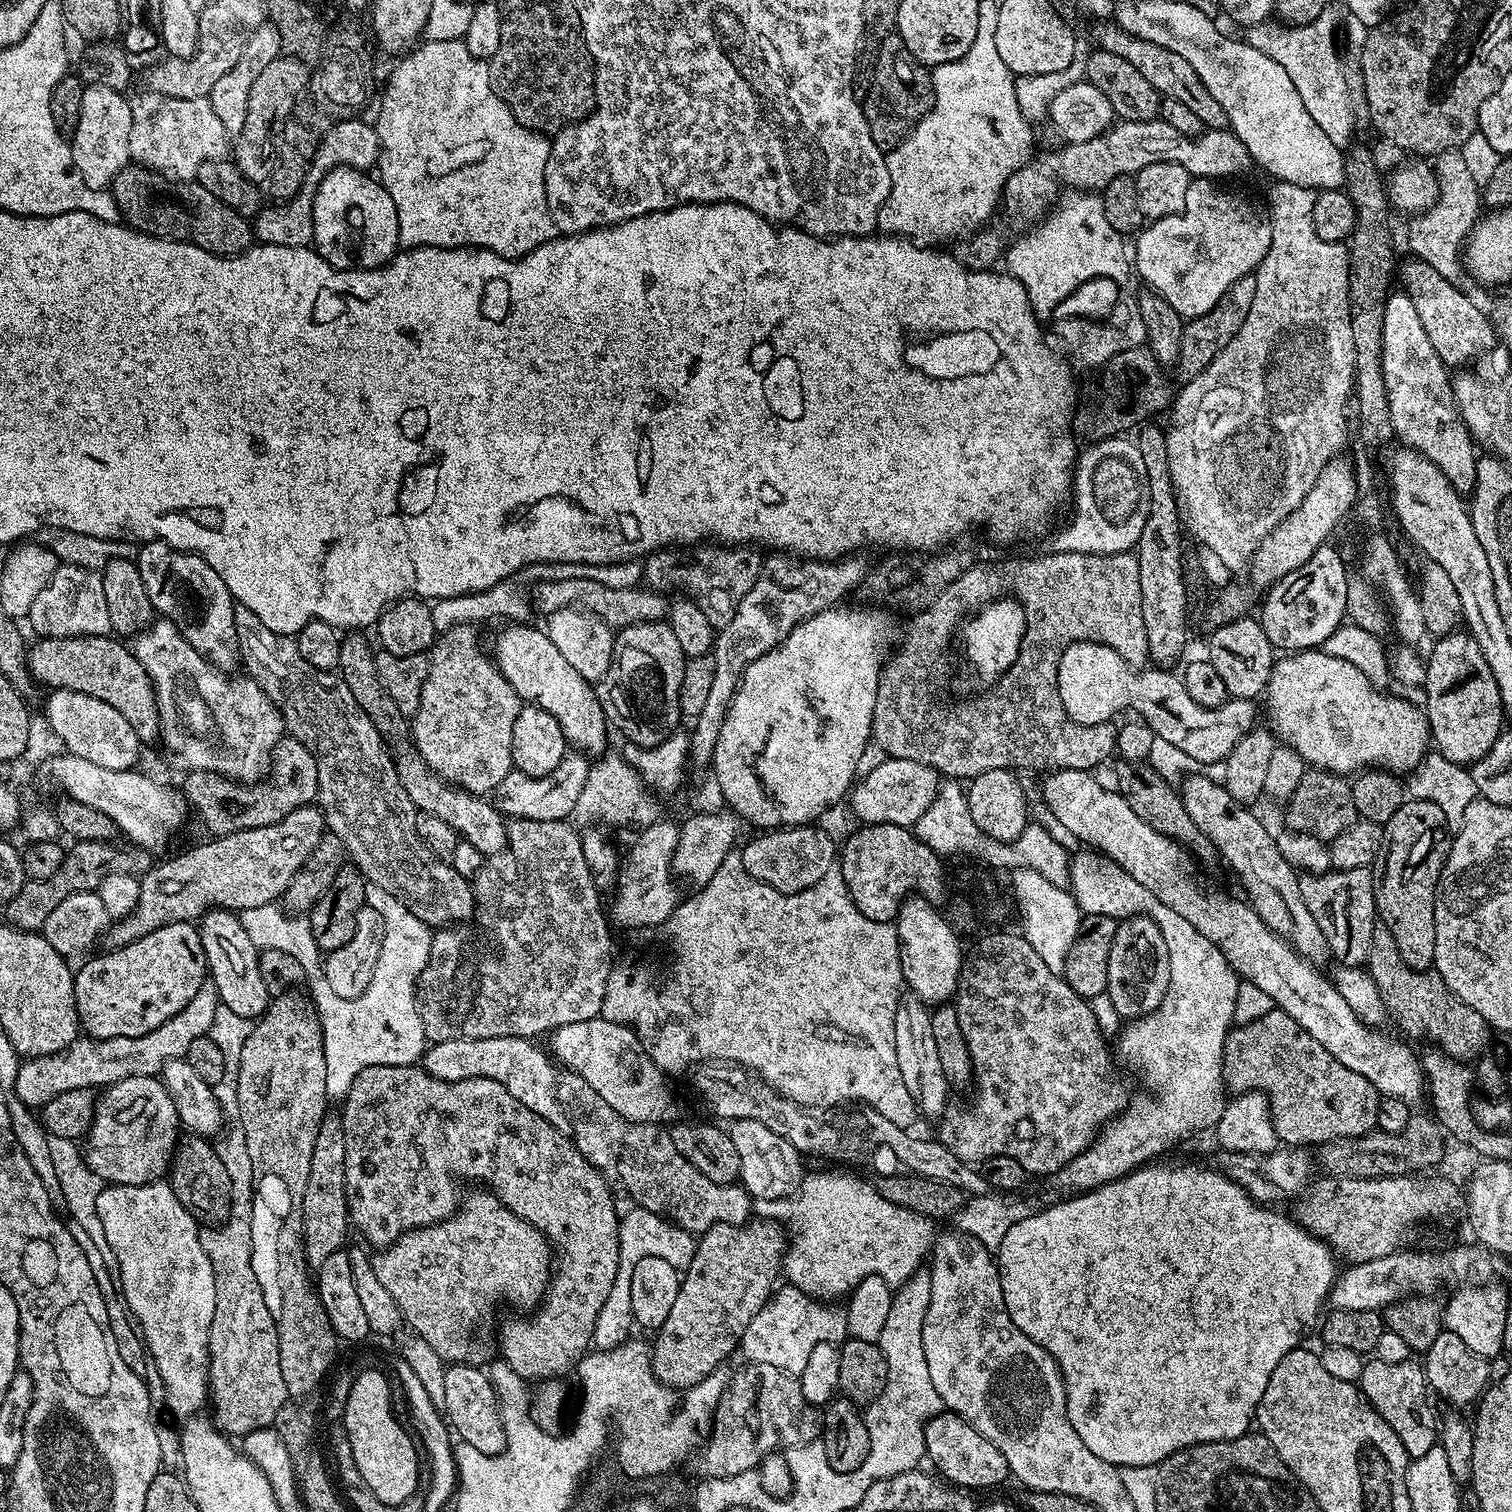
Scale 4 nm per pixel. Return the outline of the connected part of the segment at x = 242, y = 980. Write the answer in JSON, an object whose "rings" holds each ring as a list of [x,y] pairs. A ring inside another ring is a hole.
{"rings":[[[214,908],[204,913],[198,921],[202,946],[208,963],[208,976],[216,987],[219,1003],[234,1010],[238,1018],[253,1022],[264,1015],[268,1009],[270,997],[266,982],[262,982],[260,952],[250,942],[250,934],[242,930],[242,922],[237,913],[226,908]]]}

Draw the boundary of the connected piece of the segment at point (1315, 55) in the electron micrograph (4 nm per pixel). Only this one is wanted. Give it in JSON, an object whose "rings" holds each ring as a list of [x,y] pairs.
{"rings":[[[1327,11],[1305,24],[1295,26],[1281,26],[1273,22],[1253,24],[1247,29],[1246,39],[1250,46],[1274,58],[1274,62],[1281,64],[1286,74],[1290,74],[1290,82],[1294,82],[1298,94],[1302,94],[1306,114],[1310,114],[1310,118],[1326,130],[1330,142],[1348,146],[1353,143],[1356,108],[1352,105],[1352,92],[1348,89],[1348,76],[1344,73],[1340,52],[1336,49],[1336,20],[1332,15],[1331,11]]]}

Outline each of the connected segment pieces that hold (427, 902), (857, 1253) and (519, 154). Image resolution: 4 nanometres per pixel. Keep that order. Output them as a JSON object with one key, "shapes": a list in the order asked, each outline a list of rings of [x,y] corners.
{"shapes":[[[[236,605],[235,608],[235,634],[238,636],[241,665],[246,669],[247,675],[255,681],[266,694],[266,698],[270,698],[270,702],[274,702],[280,709],[280,717],[284,719],[284,726],[287,735],[298,738],[298,742],[302,742],[306,746],[306,750],[310,750],[310,754],[314,756],[314,762],[318,768],[318,788],[316,790],[316,800],[318,807],[324,814],[324,823],[327,831],[333,836],[337,836],[344,843],[345,853],[350,857],[351,863],[364,876],[365,881],[370,884],[382,886],[382,890],[386,890],[390,894],[394,894],[406,906],[406,910],[410,910],[410,914],[414,914],[414,918],[422,918],[422,922],[426,922],[430,926],[448,926],[453,922],[467,921],[467,916],[473,915],[476,907],[476,898],[473,896],[473,885],[470,883],[469,877],[458,874],[458,870],[454,870],[451,863],[447,860],[440,860],[431,852],[422,842],[422,838],[416,833],[416,818],[418,811],[412,804],[410,798],[406,794],[406,790],[402,788],[396,773],[396,763],[393,755],[387,752],[386,741],[383,736],[378,734],[378,730],[374,726],[374,722],[370,722],[370,718],[366,718],[364,711],[358,706],[358,702],[354,702],[354,694],[350,694],[350,686],[346,686],[342,676],[336,672],[320,671],[316,667],[311,666],[310,662],[303,658],[298,651],[296,641],[291,636],[278,634],[274,630],[270,630],[268,626],[263,625],[262,620],[258,618],[252,610],[246,607]]],[[[809,1171],[797,1191],[777,1200],[759,1201],[758,1212],[761,1217],[771,1218],[786,1226],[790,1239],[788,1251],[782,1261],[782,1272],[786,1280],[788,1276],[789,1285],[802,1289],[808,1296],[825,1302],[835,1301],[835,1296],[847,1297],[852,1289],[870,1275],[880,1275],[895,1290],[889,1315],[878,1341],[887,1362],[886,1388],[865,1409],[864,1417],[870,1430],[871,1450],[858,1471],[860,1476],[864,1476],[864,1480],[868,1480],[869,1487],[900,1473],[915,1471],[921,1465],[920,1460],[923,1461],[926,1456],[925,1426],[944,1408],[941,1395],[930,1379],[922,1345],[922,1326],[930,1302],[929,1271],[922,1270],[915,1274],[920,1263],[929,1259],[938,1235],[937,1225],[929,1217],[920,1216],[917,1212],[911,1212],[887,1200],[871,1179],[863,1180],[862,1177],[851,1176],[848,1172]]],[[[461,39],[456,41],[428,40],[413,47],[408,57],[397,59],[394,65],[396,65],[396,69],[388,76],[388,80],[392,84],[385,86],[384,99],[380,104],[379,99],[369,100],[363,110],[362,119],[375,127],[378,138],[381,140],[378,179],[390,194],[390,198],[394,198],[394,210],[398,210],[398,234],[401,245],[404,248],[425,248],[425,246],[485,248],[499,256],[504,255],[511,260],[519,260],[520,257],[530,254],[538,246],[555,240],[558,235],[556,223],[548,209],[546,190],[544,189],[546,162],[552,153],[549,137],[543,132],[531,132],[529,128],[516,121],[508,103],[492,87],[487,63],[479,60],[474,54],[470,54],[470,50]]]]}

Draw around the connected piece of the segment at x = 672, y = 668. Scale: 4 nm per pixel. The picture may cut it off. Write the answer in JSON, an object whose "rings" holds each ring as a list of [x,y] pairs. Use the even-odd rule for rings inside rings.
{"rings":[[[646,622],[619,629],[612,646],[612,664],[601,680],[595,681],[596,697],[604,711],[604,719],[636,748],[657,748],[681,727],[680,691],[686,657],[674,630],[666,622]]]}

